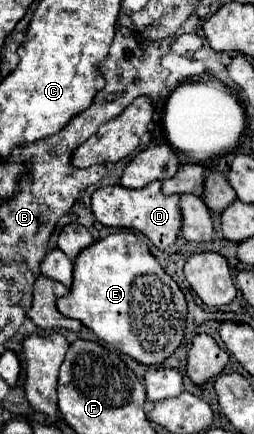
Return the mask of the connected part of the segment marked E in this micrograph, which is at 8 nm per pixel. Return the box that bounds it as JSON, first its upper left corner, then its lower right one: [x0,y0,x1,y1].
[56,232,186,364]

